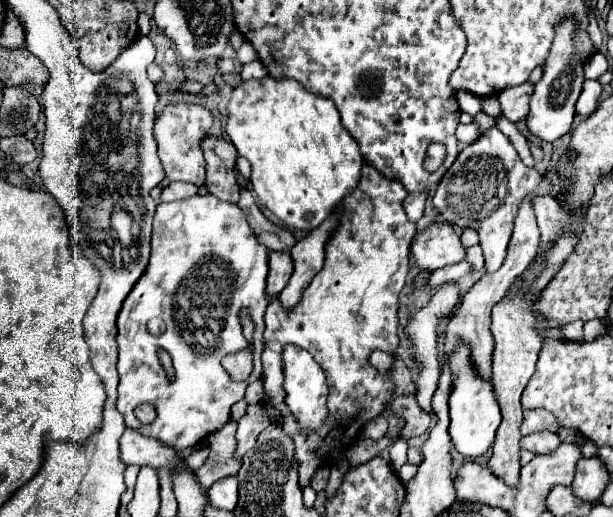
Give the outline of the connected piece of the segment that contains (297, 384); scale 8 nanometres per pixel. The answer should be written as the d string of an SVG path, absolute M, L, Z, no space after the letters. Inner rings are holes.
M287 345L283 351L283 367L285 367L285 391L287 391L287 405L295 413L297 421L305 429L319 427L327 417L327 385L321 367L315 363L315 359L295 345Z

